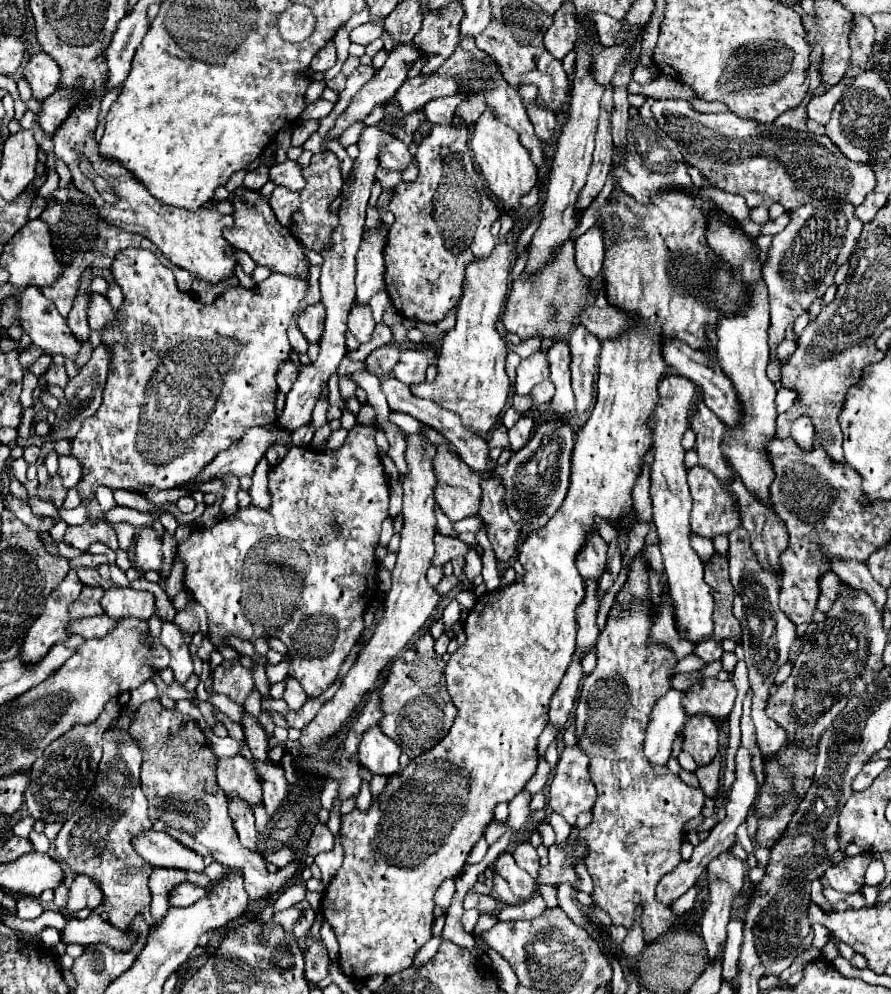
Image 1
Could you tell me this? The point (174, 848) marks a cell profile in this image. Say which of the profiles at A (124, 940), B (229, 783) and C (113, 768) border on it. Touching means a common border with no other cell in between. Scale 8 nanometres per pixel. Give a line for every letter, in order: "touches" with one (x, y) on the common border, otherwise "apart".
A: apart
B: apart
C: touches (138, 852)

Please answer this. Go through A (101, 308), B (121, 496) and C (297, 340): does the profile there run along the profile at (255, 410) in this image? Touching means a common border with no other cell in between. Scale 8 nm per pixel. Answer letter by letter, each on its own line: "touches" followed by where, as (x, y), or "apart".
A: touches (112, 320)
B: touches (127, 490)
C: touches (288, 335)

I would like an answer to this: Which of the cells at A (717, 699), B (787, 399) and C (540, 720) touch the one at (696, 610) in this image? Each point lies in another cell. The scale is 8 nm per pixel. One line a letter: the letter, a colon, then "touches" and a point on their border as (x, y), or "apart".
A: apart
B: apart
C: touches (655, 408)

